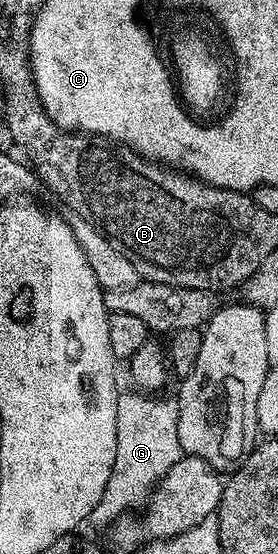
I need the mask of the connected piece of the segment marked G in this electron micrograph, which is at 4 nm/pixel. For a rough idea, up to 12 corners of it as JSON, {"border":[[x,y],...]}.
{"border":[[118,394],[90,524],[140,508],[183,458],[176,398]]}

